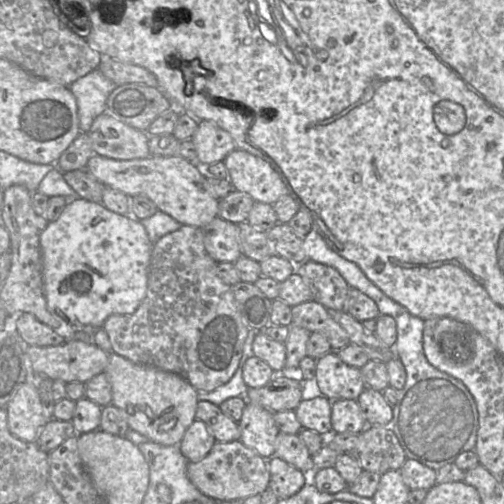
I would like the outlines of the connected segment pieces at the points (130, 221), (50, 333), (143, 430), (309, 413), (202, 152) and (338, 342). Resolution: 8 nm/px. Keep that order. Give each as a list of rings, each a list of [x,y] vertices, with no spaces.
[[[83,198],[69,199],[60,216],[55,221],[49,222],[41,233],[40,247],[42,252],[44,294],[47,307],[50,312],[64,318],[74,327],[100,328],[110,315],[134,313],[146,296],[153,243],[150,241],[145,227],[130,214],[115,213],[107,209],[102,203],[91,202]]]
[[[24,312],[16,321],[16,327],[21,339],[30,346],[58,346],[65,339],[51,327],[40,322],[33,314]]]
[[[114,352],[106,369],[112,387],[112,402],[123,410],[131,430],[161,445],[178,445],[187,428],[196,419],[198,391],[178,374],[134,363]]]
[[[323,395],[302,400],[294,410],[302,428],[329,437],[333,434],[331,424],[332,401]]]
[[[199,120],[191,139],[197,152],[197,164],[201,167],[223,161],[236,149],[232,136],[210,120]]]
[[[310,300],[291,307],[292,325],[319,332],[330,342],[332,351],[339,351],[349,343],[347,332],[332,318],[329,310]]]

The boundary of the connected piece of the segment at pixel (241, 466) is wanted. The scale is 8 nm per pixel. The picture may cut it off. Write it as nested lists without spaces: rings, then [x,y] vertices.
[[[240,440],[217,442],[209,453],[198,462],[189,462],[187,476],[192,484],[204,495],[215,501],[244,499],[262,494],[270,483],[267,460]]]

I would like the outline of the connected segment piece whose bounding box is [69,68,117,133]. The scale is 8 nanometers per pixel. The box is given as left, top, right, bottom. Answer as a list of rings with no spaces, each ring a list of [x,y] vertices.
[[[98,68],[69,86],[77,101],[80,132],[87,133],[94,119],[105,113],[107,98],[116,87]]]

